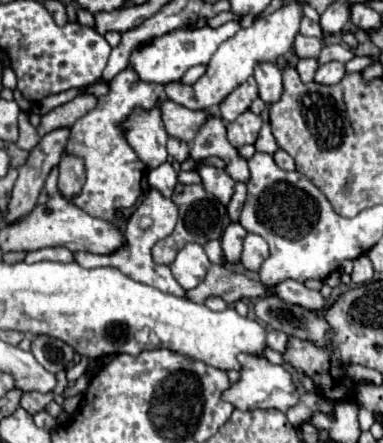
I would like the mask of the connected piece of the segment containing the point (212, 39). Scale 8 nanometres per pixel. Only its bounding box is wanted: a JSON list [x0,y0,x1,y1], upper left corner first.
[130,20,240,84]

